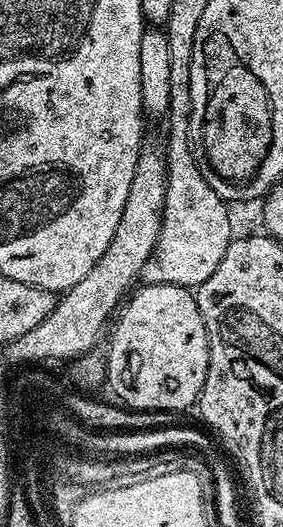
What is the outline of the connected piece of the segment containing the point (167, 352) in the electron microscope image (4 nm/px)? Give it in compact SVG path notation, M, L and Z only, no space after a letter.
M142 284L140 288L124 302L116 318L117 326L115 321L113 334L112 329L108 334L109 349L105 359L108 388L113 388L114 395L122 397L117 399L130 409L185 409L200 398L209 362L207 331L203 327L203 315L199 315L197 298L184 285Z

